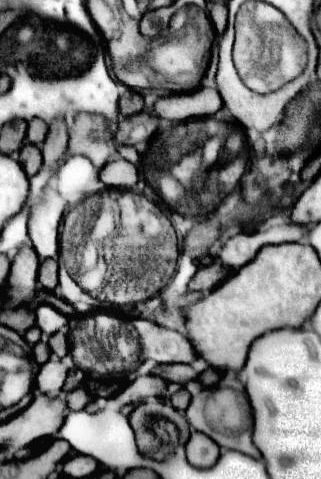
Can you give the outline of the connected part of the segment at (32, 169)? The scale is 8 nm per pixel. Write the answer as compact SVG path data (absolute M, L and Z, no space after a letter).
M26 142L26 144L22 146L22 150L20 150L20 164L22 164L22 168L24 168L24 172L26 172L28 176L36 174L38 168L42 166L42 154L40 154L40 148L38 148L36 144Z

